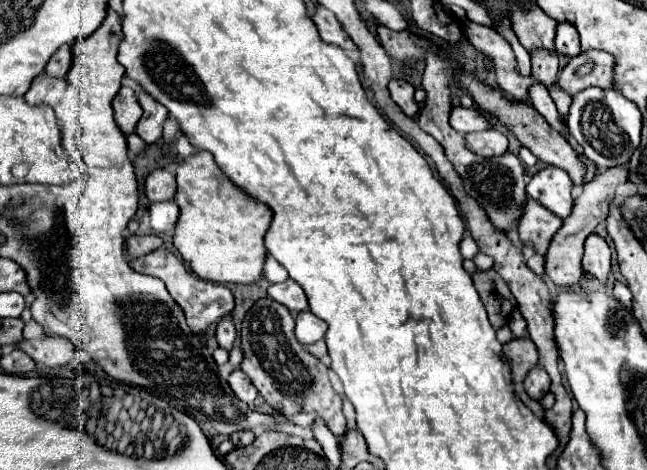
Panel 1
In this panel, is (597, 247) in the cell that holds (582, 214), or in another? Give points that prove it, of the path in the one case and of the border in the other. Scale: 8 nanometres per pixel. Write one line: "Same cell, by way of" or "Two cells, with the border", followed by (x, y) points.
Two cells, with the border (585, 275), (584, 270), (581, 268), (581, 258), (583, 257), (584, 243), (585, 240), (592, 233), (594, 233)

